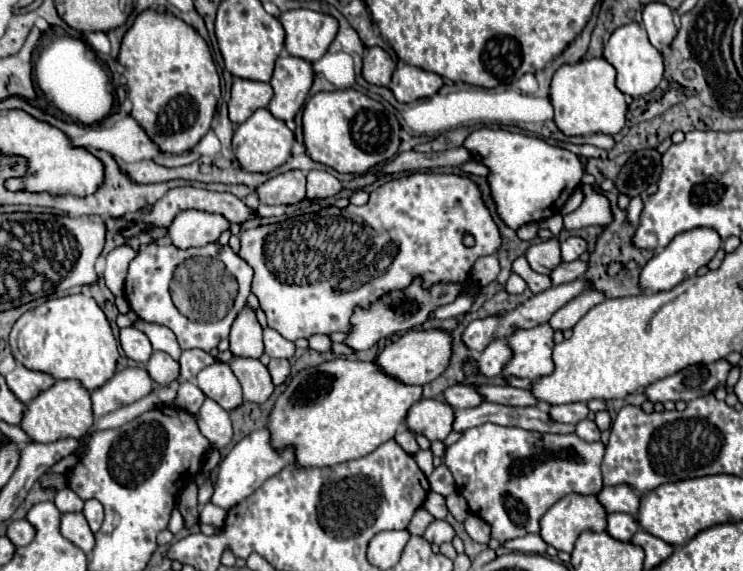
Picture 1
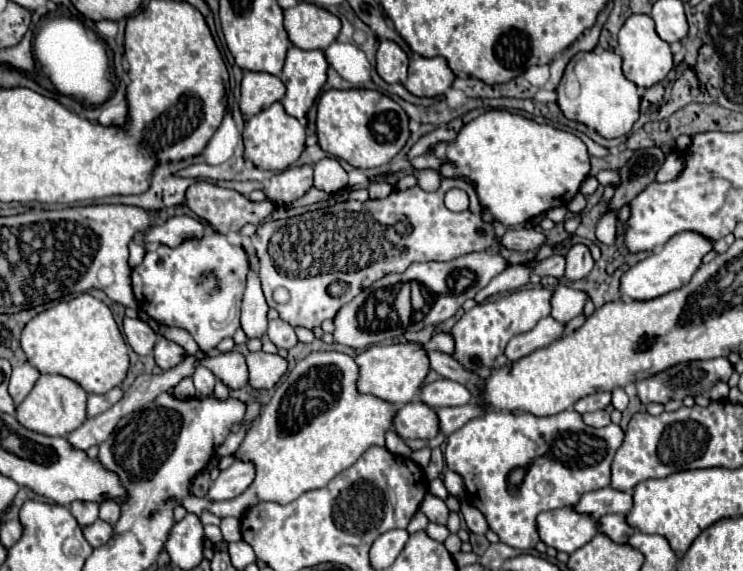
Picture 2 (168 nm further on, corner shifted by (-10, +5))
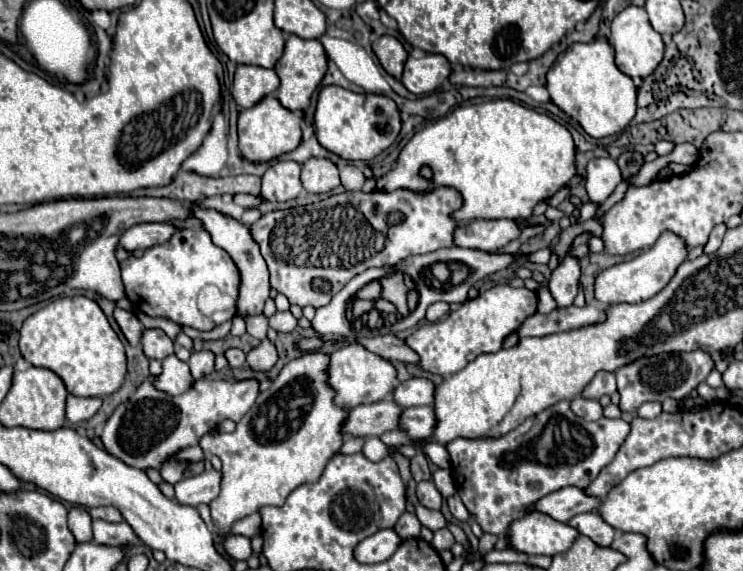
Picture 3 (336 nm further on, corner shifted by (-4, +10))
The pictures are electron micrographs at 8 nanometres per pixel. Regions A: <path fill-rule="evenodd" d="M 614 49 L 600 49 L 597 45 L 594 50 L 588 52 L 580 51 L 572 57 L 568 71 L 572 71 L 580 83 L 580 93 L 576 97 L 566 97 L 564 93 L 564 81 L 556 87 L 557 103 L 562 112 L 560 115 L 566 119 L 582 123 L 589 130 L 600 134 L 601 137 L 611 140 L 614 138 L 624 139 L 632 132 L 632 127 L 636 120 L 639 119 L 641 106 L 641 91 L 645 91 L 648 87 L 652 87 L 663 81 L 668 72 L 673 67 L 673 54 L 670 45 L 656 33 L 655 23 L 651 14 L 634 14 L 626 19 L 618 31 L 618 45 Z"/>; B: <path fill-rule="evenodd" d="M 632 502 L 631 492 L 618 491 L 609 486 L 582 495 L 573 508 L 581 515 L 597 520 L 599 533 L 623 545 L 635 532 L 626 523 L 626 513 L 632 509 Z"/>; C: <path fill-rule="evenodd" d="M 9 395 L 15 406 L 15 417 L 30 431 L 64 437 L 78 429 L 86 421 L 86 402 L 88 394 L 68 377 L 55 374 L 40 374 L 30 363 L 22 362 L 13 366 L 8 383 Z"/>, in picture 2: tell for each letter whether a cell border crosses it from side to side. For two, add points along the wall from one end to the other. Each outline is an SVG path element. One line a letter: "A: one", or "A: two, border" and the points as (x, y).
A: two, border (613, 49), (621, 59), (622, 73), (640, 91)
B: two, border (625, 516), (617, 513), (606, 513), (596, 519)
C: two, border (40, 374), (27, 395), (15, 406)

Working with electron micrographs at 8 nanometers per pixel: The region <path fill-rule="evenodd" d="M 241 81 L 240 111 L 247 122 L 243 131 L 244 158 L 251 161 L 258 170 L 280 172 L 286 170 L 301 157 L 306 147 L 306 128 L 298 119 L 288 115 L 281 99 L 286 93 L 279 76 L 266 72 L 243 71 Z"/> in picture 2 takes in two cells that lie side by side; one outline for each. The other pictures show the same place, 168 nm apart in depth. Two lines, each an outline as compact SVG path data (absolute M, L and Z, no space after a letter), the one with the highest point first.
M243 71L241 81L240 111L245 118L253 117L273 103L281 102L286 93L279 76L266 72Z
M281 102L273 103L253 117L247 118L243 131L244 158L251 161L258 170L280 172L286 170L301 157L306 147L306 128L298 119L288 115Z

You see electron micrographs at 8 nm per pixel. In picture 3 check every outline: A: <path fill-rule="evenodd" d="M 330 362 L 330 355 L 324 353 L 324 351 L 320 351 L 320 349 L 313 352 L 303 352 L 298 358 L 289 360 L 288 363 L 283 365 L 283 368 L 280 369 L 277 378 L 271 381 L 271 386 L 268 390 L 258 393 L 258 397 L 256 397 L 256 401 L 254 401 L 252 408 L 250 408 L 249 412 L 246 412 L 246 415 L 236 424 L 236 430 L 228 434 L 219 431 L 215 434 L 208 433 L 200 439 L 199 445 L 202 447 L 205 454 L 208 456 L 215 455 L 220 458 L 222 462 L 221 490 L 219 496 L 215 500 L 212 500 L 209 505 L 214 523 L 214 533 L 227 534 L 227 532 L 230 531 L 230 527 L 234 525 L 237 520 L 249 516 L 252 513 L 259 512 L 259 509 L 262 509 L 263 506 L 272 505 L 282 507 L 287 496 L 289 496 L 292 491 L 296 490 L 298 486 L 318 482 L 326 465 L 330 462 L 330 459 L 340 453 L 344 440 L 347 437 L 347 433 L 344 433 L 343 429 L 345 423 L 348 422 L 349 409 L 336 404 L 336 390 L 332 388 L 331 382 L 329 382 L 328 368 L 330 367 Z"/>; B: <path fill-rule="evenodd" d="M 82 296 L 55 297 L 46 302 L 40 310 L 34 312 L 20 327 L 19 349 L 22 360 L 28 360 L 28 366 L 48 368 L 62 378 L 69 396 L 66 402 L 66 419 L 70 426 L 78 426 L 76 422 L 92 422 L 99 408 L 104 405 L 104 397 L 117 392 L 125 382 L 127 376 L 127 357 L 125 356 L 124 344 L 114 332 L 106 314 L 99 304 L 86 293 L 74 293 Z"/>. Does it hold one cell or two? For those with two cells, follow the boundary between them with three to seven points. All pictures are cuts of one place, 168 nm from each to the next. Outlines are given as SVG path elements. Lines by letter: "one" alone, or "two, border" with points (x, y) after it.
A: one
B: two, border (69, 395), (101, 396), (103, 398)

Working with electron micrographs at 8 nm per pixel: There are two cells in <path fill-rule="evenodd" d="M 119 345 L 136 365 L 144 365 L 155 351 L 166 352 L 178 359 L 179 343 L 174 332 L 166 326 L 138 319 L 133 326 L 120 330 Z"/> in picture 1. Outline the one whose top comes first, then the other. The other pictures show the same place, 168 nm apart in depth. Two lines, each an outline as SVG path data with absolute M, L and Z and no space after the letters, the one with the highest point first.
M138 319L133 326L148 336L153 350L166 352L172 359L178 359L178 339L170 328L160 324L152 324L142 319Z
M135 326L125 327L120 330L119 345L126 353L127 359L131 359L136 365L147 363L150 356L155 352L148 336Z

